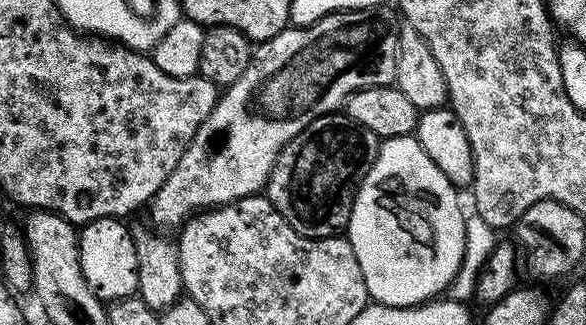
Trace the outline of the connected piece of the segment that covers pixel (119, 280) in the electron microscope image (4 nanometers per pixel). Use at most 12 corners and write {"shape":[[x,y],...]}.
{"shape":[[124,219],[84,225],[79,258],[102,302],[137,292],[137,242]]}

